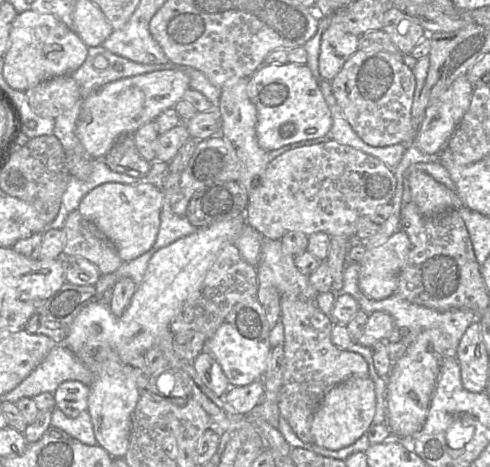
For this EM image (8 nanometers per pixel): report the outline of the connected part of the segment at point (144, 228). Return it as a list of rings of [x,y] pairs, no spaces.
[[[145,181],[132,185],[105,183],[82,199],[78,211],[113,242],[123,262],[128,262],[153,247],[160,227],[163,199],[163,191],[157,185]]]

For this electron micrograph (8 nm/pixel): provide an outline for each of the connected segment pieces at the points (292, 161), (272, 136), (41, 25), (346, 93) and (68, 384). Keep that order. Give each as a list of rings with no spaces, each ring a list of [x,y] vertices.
[[[330,139],[318,144],[300,146],[282,153],[269,162],[266,170],[261,176],[260,183],[250,192],[248,205],[245,211],[246,224],[257,230],[265,239],[271,240],[280,239],[283,235],[290,231],[301,231],[308,236],[314,234],[315,232],[325,232],[331,237],[352,237],[358,233],[362,224],[372,220],[373,214],[379,206],[391,202],[395,193],[395,189],[396,178],[393,174],[393,169],[390,169],[379,159],[349,145],[339,144],[338,142]]]
[[[263,64],[249,79],[247,94],[256,107],[256,135],[265,150],[304,140],[316,139],[329,133],[332,118],[320,90],[318,80],[306,64]]]
[[[18,13],[12,22],[9,46],[3,58],[3,77],[15,90],[25,92],[53,77],[72,74],[85,61],[88,46],[53,14]]]
[[[358,49],[346,60],[330,84],[345,118],[366,144],[385,147],[410,143],[416,80],[412,68],[404,64],[400,56]]]
[[[76,380],[65,381],[53,393],[56,408],[67,417],[76,418],[87,411],[89,393],[89,385]]]

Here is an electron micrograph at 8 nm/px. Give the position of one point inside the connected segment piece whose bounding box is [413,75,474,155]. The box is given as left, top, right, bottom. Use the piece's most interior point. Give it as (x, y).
(442, 116)

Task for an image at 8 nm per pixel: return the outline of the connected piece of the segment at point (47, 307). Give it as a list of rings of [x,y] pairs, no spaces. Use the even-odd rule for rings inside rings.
[[[65,282],[36,309],[24,330],[30,334],[48,336],[56,344],[62,344],[77,315],[93,301],[96,301],[95,286],[78,286]]]

